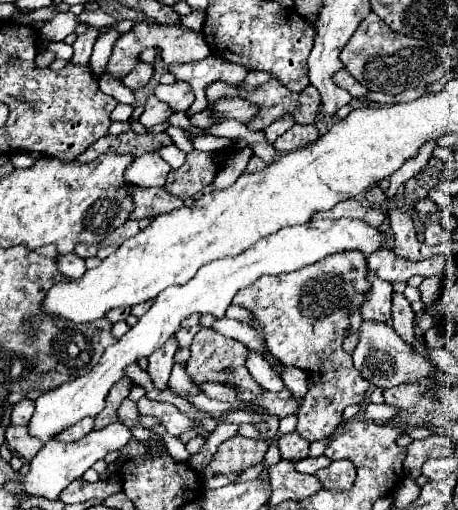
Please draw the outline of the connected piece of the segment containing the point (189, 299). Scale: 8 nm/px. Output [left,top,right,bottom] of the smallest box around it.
[28,219,384,443]

